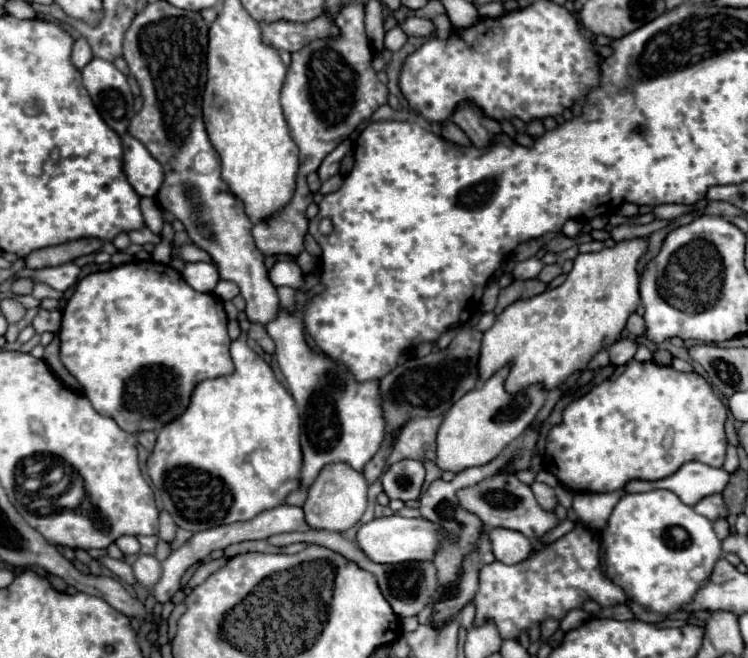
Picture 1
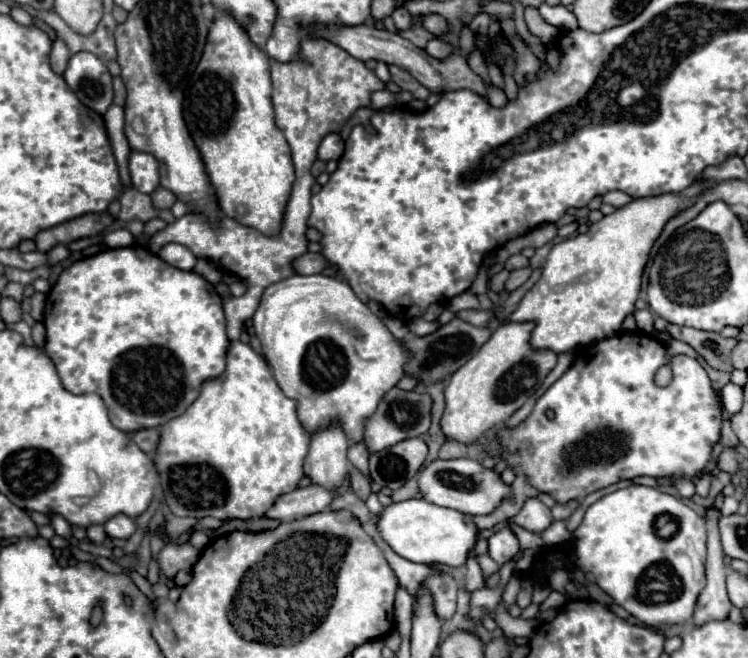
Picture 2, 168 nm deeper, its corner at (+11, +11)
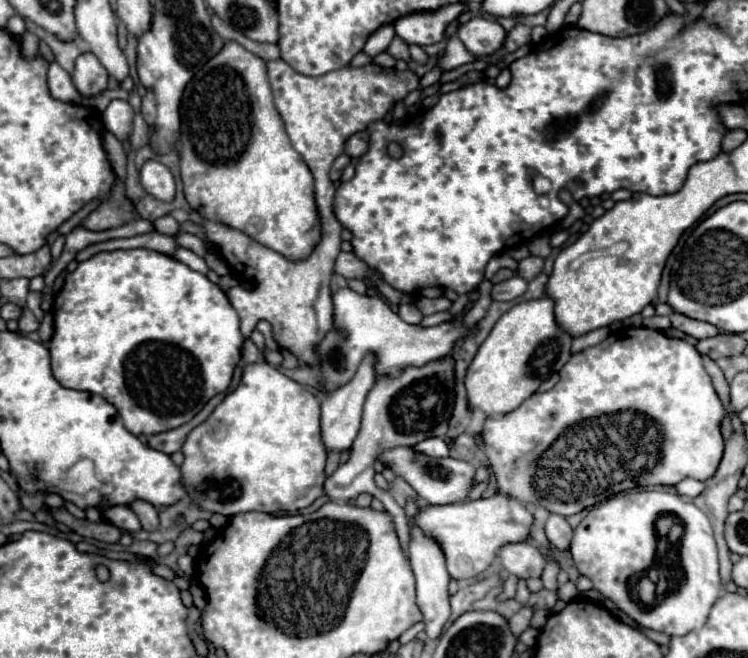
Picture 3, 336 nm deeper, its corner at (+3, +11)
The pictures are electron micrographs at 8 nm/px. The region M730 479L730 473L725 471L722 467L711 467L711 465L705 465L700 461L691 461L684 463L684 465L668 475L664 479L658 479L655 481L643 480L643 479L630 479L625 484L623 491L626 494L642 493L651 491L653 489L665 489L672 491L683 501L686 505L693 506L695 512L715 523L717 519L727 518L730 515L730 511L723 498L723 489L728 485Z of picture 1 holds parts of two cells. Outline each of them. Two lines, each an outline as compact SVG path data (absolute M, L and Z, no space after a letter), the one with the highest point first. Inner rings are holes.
M691 461L668 475L655 481L630 479L623 491L626 494L642 493L653 489L672 491L686 505L695 506L699 500L722 493L728 485L730 473L722 467L711 467L700 461Z
M714 493L714 495L708 495L707 497L699 500L695 506L693 506L695 512L715 523L717 519L727 518L730 515L730 511L725 503L722 493Z

